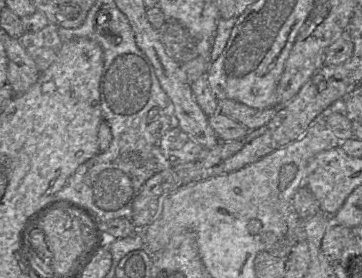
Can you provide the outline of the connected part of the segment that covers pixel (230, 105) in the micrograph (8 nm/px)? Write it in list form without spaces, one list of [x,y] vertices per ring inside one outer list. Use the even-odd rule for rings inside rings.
[[[224,99],[219,101],[219,111],[248,130],[255,130],[271,120],[276,112],[276,107],[255,109],[235,100]]]

